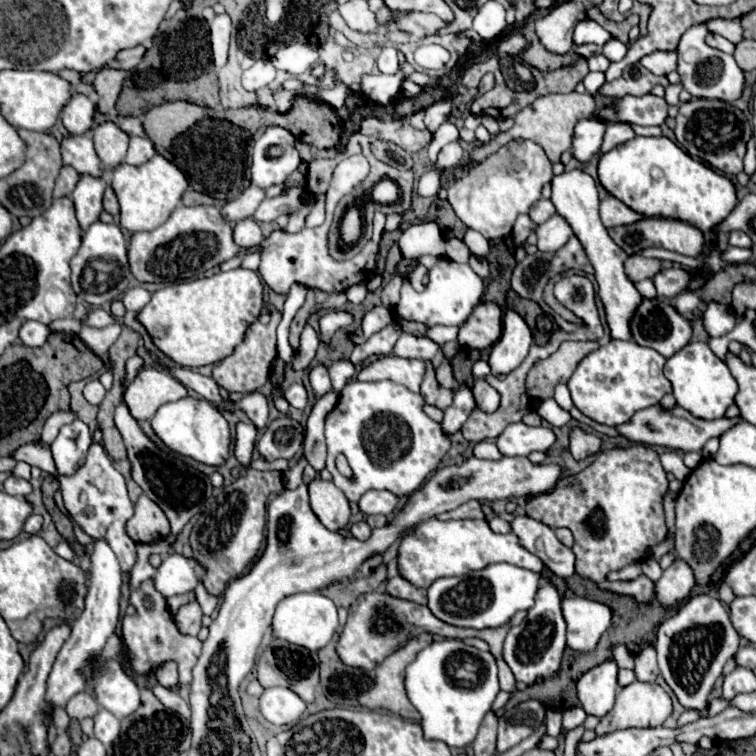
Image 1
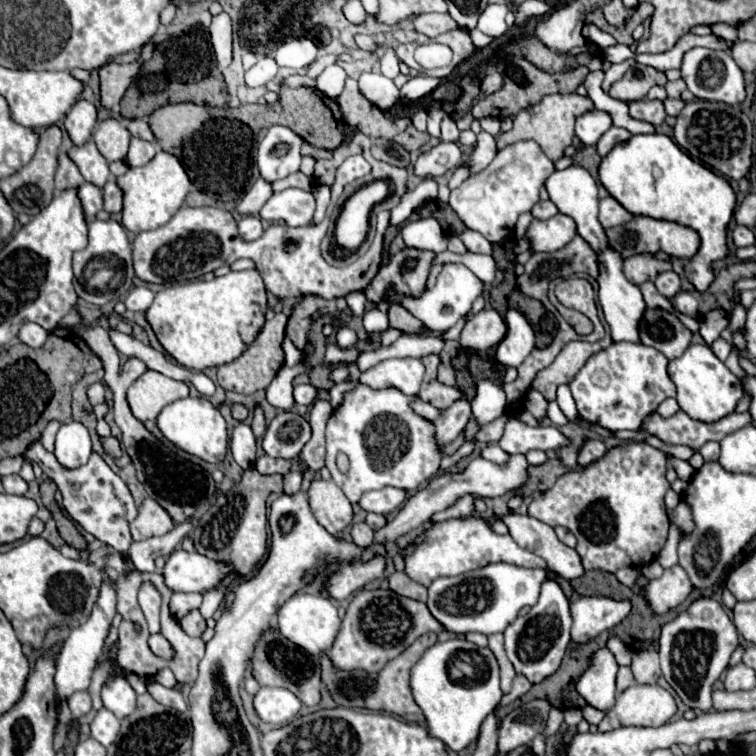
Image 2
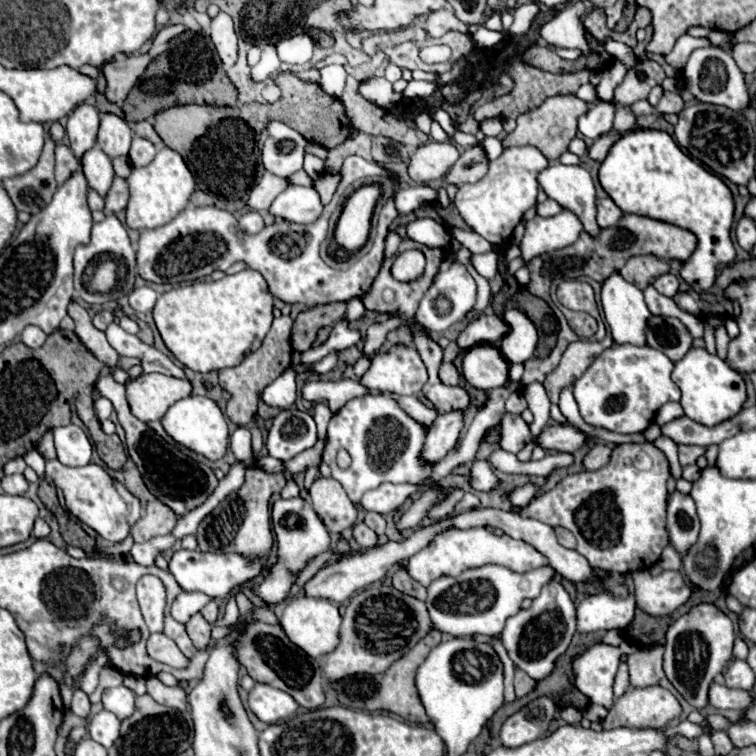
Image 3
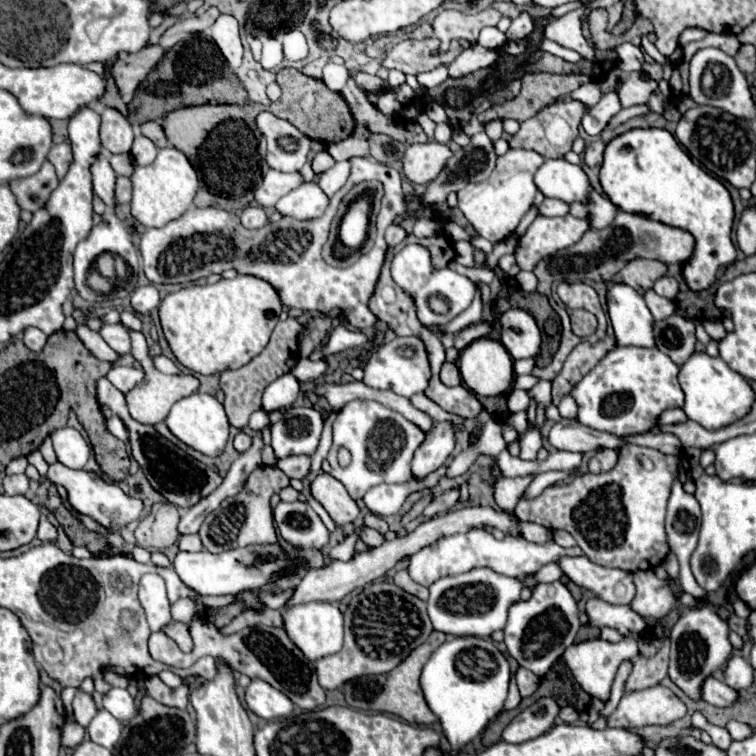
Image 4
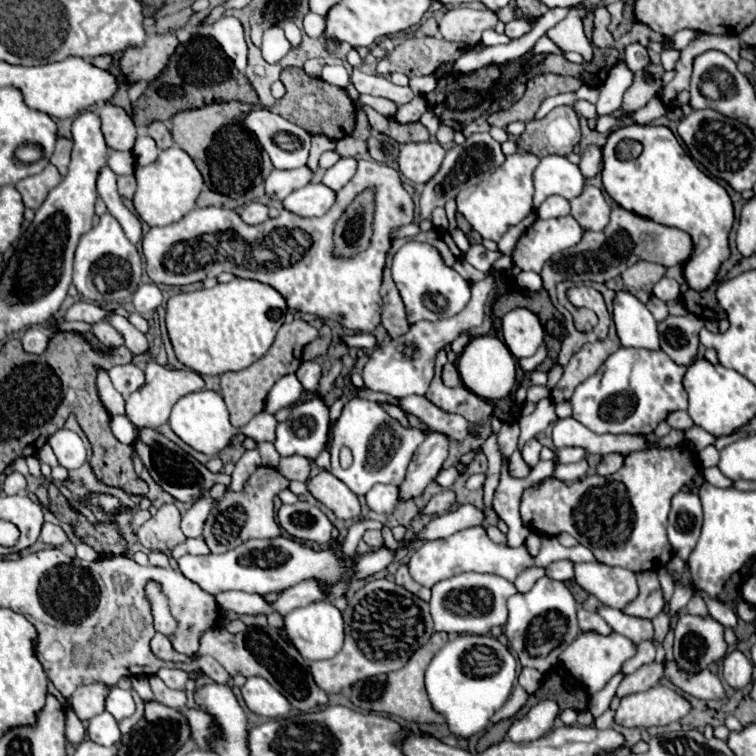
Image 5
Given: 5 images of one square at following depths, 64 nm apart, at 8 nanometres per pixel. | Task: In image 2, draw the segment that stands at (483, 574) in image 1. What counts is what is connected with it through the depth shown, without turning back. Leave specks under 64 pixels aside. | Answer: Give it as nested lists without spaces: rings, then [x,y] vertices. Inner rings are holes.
[[[488,564],[484,568],[454,576],[436,578],[428,588],[428,610],[444,626],[446,632],[464,636],[468,632],[496,634],[518,616],[522,606],[534,606],[540,594],[540,584],[546,580],[546,570],[528,570],[512,564]]]

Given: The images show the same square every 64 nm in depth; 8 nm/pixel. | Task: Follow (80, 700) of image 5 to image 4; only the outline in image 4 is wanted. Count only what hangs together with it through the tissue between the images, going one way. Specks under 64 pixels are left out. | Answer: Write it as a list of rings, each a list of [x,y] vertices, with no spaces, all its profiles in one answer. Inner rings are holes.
[[[76,692],[76,696],[74,696],[74,718],[78,720],[78,724],[82,724],[86,728],[90,724],[90,720],[96,716],[96,712],[98,712],[98,704],[94,702],[92,694]]]

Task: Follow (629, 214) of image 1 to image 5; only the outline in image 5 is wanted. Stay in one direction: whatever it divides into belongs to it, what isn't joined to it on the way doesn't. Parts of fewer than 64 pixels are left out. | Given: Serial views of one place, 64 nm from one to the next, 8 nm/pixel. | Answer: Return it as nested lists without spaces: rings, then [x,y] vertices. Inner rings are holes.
[[[586,184],[584,192],[574,198],[572,202],[572,218],[584,228],[584,230],[604,230],[610,220],[610,204],[606,202],[602,190],[596,186]]]

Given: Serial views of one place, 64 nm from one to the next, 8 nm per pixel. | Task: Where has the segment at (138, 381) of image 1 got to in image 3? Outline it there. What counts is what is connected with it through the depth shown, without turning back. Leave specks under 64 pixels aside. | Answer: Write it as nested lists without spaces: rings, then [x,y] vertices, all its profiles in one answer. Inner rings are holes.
[[[146,374],[136,378],[126,388],[126,398],[132,414],[142,422],[162,420],[164,412],[178,400],[192,394],[190,380],[180,380],[164,374]]]

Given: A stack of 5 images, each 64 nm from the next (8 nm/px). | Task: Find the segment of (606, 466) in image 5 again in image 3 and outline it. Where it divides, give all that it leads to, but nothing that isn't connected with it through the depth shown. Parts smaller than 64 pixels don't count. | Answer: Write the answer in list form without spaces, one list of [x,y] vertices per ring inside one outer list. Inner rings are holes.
[[[594,444],[592,450],[588,452],[588,456],[584,458],[584,466],[586,470],[600,470],[604,468],[604,464],[608,464],[612,450],[604,444]]]

